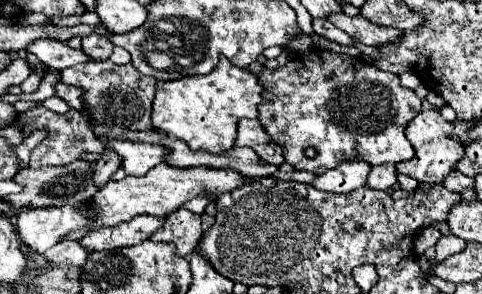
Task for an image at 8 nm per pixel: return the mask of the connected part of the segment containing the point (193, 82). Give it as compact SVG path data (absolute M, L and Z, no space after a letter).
M223 56L211 74L159 82L153 98L151 122L155 130L185 140L191 150L201 148L213 154L223 154L235 144L237 122L241 118L257 118L257 106L263 102L261 94L263 88L257 76L233 66Z

